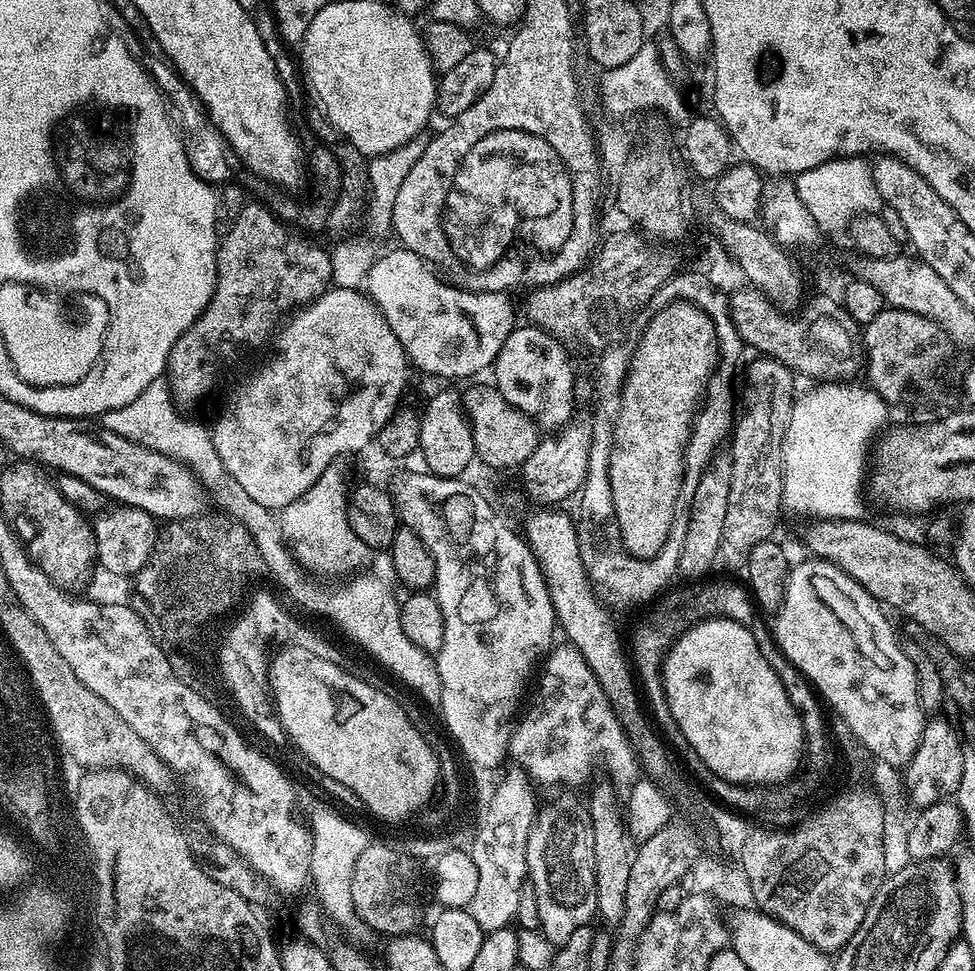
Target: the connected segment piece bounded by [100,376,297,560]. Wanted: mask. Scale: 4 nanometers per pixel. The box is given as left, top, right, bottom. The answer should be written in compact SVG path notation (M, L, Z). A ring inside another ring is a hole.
M163 376L155 379L129 406L108 411L100 418L100 423L104 428L113 430L124 438L130 438L131 441L138 442L148 449L158 450L159 453L180 460L191 467L205 489L211 495L215 495L214 500L221 507L219 509L231 519L246 526L261 556L264 552L272 552L272 556L288 556L288 560L297 560L281 530L279 515L255 502L234 478L228 476L217 450L214 449L211 429L206 424L203 425L180 414L174 402L176 403L176 400L171 383Z

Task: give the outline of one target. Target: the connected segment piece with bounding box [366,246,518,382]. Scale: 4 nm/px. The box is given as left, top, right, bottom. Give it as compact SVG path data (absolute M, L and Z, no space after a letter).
M396 246L393 252L377 255L370 266L366 281L366 292L376 309L384 315L390 330L402 342L402 350L408 355L409 365L428 376L441 376L444 382L464 380L476 376L483 368L491 369L506 338L517 327L516 312L512 309L509 293L506 292L466 292L445 282L428 261L409 248Z

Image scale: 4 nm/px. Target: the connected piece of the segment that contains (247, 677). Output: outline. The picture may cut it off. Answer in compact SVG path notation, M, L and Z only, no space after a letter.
M254 592L247 597L246 603L239 609L242 619L232 627L232 631L228 632L220 661L224 676L227 677L228 687L235 692L240 707L248 713L253 729L259 735L261 732L270 743L280 744L285 743L286 737L284 732L276 732L276 725L280 721L274 711L268 687L270 656L260 656L260 648L264 648L264 640L268 640L268 636L272 636L272 632L280 628L280 620L284 620L284 614L289 609L283 603L279 604L272 592Z

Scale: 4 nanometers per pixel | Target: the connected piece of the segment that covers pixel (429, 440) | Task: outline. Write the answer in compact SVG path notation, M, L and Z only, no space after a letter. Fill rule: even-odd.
M444 386L428 400L428 405L420 412L419 455L424 455L423 467L433 476L460 478L477 459L472 433L472 421L468 419L465 401L455 392L455 387Z

